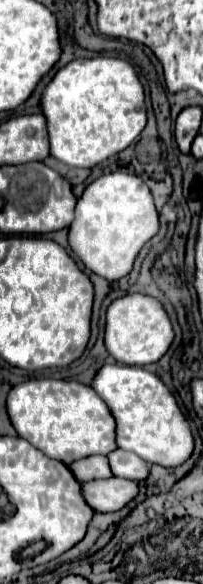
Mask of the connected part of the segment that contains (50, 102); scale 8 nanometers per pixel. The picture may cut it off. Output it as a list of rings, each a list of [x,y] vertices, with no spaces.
[[[109,56],[71,60],[69,64],[59,68],[51,78],[51,82],[43,88],[39,104],[47,120],[49,154],[59,162],[75,168],[93,168],[95,164],[101,164],[109,156],[121,152],[123,148],[127,148],[137,140],[147,122],[145,94],[133,66],[121,58],[109,58]]]

